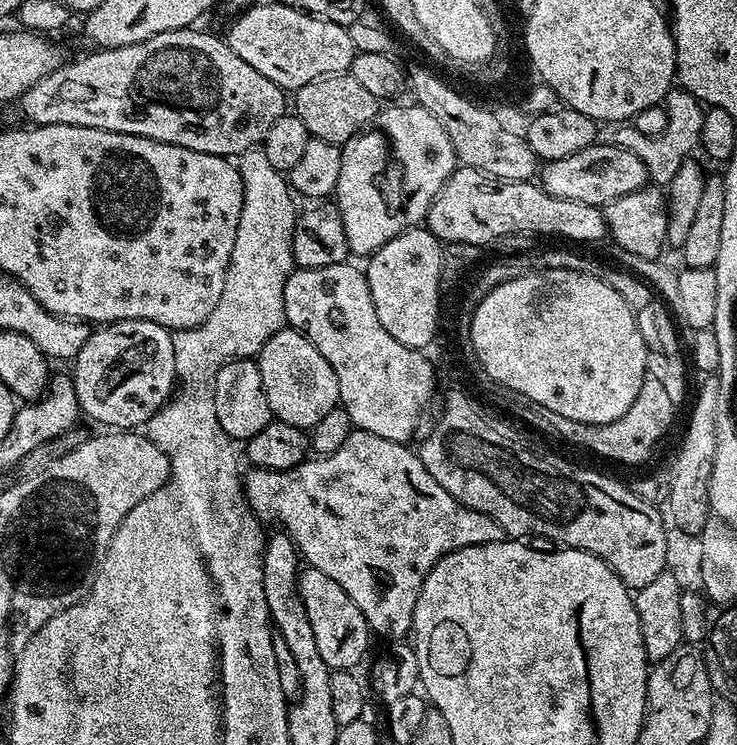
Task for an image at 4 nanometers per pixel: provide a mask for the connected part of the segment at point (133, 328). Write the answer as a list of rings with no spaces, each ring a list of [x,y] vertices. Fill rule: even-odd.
[[[118,320],[114,324],[97,327],[81,346],[71,368],[72,384],[74,387],[80,384],[78,402],[84,400],[84,404],[88,404],[85,417],[95,419],[95,423],[100,426],[104,421],[112,420],[108,427],[112,430],[139,429],[173,395],[177,375],[172,332],[149,320]]]

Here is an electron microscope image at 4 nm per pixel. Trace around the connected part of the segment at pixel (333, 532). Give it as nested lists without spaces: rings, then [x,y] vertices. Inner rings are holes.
[[[353,430],[350,438],[346,438],[346,442],[342,442],[342,446],[338,446],[338,450],[334,450],[334,454],[309,458],[299,468],[291,468],[285,472],[249,467],[242,476],[244,496],[252,508],[252,513],[265,525],[276,523],[276,526],[287,532],[289,538],[296,543],[296,551],[306,561],[307,567],[322,570],[322,574],[334,578],[334,582],[338,582],[338,586],[342,586],[342,590],[346,590],[350,602],[354,602],[354,606],[358,606],[358,610],[362,610],[362,618],[366,618],[369,629],[375,635],[377,632],[380,636],[392,636],[388,638],[404,638],[411,633],[412,615],[414,614],[414,606],[418,602],[418,594],[426,582],[426,574],[430,574],[430,570],[440,561],[441,556],[466,546],[498,542],[505,539],[506,536],[502,526],[498,526],[498,522],[494,522],[494,518],[490,518],[484,512],[470,510],[462,502],[455,500],[449,492],[442,490],[442,486],[438,486],[438,482],[434,482],[434,478],[426,470],[426,466],[422,466],[419,455],[413,449],[411,452],[410,449],[408,444],[390,442],[390,438],[378,438],[378,434]]]

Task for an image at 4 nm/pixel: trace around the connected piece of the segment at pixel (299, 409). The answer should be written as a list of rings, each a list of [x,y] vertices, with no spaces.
[[[285,326],[278,330],[278,334],[274,334],[266,346],[262,346],[255,361],[262,374],[262,390],[266,394],[266,402],[270,402],[270,410],[275,419],[310,430],[340,404],[338,378],[330,362],[322,358],[318,346],[314,346],[310,338],[296,329]]]

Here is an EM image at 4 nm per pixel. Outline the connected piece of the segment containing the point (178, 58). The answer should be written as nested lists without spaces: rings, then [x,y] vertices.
[[[189,26],[178,30],[170,30],[149,40],[143,40],[140,44],[92,50],[89,56],[80,56],[77,60],[69,59],[58,70],[46,74],[46,78],[34,82],[34,86],[30,86],[30,90],[26,90],[26,94],[20,96],[18,101],[20,112],[28,119],[25,121],[32,126],[65,124],[66,126],[97,128],[107,132],[125,132],[131,136],[150,138],[163,144],[182,146],[186,150],[198,150],[202,154],[214,154],[225,158],[239,157],[240,153],[246,149],[263,145],[266,130],[270,130],[270,126],[274,126],[274,122],[278,122],[278,118],[285,115],[284,96],[286,96],[286,92],[285,89],[279,88],[274,82],[270,82],[270,78],[266,78],[266,74],[258,74],[258,70],[254,70],[254,66],[250,66],[250,62],[242,62],[242,58],[238,58],[238,54],[234,54],[234,50],[230,50],[227,39],[220,37],[219,40],[218,37],[211,36],[208,32],[199,32],[198,29],[199,27]]]

